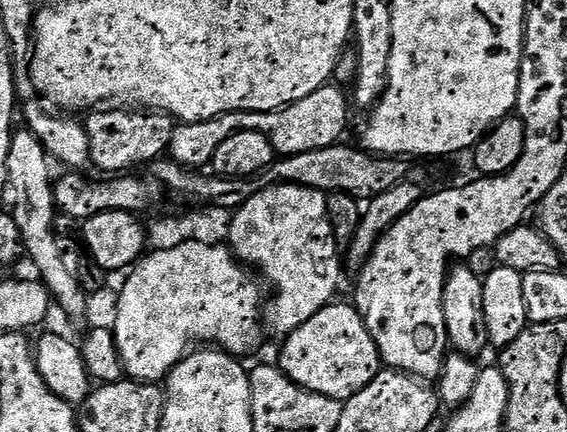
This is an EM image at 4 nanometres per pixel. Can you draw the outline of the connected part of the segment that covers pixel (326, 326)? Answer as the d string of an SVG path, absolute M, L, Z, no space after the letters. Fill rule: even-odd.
M350 302L338 303L327 304L325 308L312 314L312 318L304 322L304 326L289 333L276 364L292 383L304 390L345 402L360 394L360 390L364 390L364 386L368 386L372 378L376 378L383 362L376 342L372 334L368 334L368 326L362 321L357 307Z

